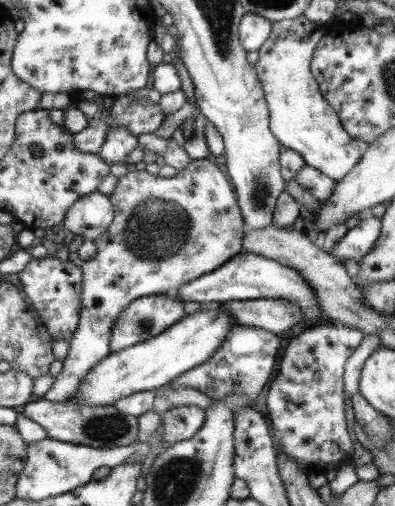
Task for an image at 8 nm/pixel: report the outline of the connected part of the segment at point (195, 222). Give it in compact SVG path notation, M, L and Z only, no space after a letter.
M205 159L191 160L189 165L178 172L175 177L159 177L149 175L145 170L134 170L127 173L117 181L113 194L109 196L115 220L103 236L95 239L97 255L85 261L79 255L79 247L85 243L81 237L72 237L70 247L72 252L71 262L80 265L86 273L84 287L83 318L80 329L70 342L71 349L64 360L63 371L56 377L52 388L44 398L57 403L74 399L79 393L84 381L89 377L89 372L105 356L111 355L111 341L113 326L121 313L132 301L140 297L170 295L205 274L215 272L223 267L233 257L244 251L244 238L247 232L243 211L239 211L235 191L223 171Z

